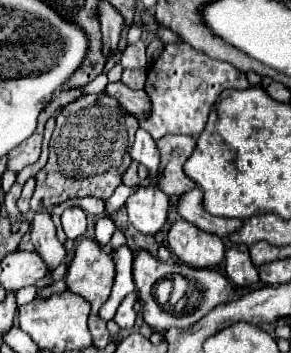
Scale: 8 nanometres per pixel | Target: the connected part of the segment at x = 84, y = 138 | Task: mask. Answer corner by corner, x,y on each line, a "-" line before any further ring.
106,92
88,94
66,104
56,116
48,164
36,174
36,190
30,200
30,210
48,210
70,198
110,198
122,184
122,172
132,162
130,144
134,142
136,130
138,120

